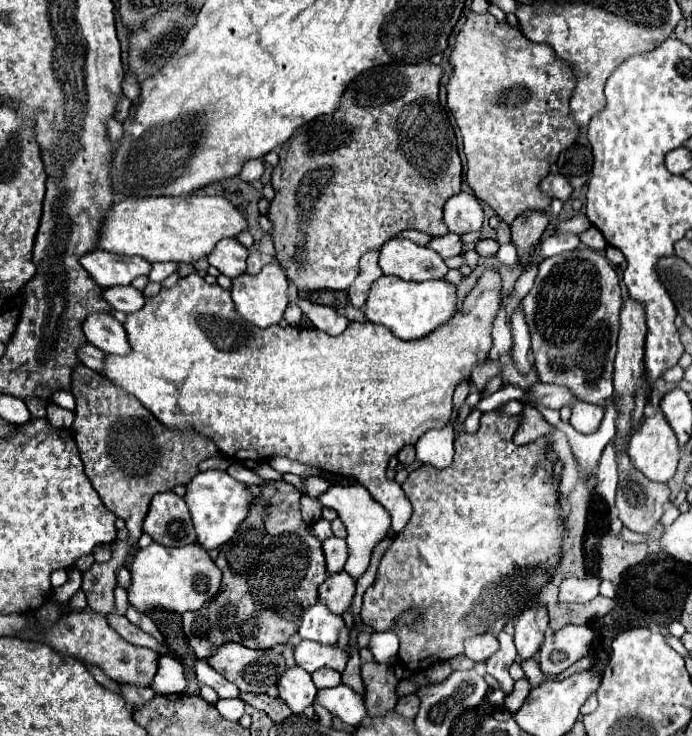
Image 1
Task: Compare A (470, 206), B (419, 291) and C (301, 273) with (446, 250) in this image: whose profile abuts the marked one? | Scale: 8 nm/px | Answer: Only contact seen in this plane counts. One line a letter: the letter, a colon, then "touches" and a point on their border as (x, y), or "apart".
A: touches (454, 232)
B: apart
C: touches (439, 235)

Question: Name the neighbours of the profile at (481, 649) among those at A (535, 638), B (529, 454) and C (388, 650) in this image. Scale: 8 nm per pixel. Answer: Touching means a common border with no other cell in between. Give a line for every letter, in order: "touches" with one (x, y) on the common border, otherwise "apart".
A: apart
B: touches (475, 636)
C: apart

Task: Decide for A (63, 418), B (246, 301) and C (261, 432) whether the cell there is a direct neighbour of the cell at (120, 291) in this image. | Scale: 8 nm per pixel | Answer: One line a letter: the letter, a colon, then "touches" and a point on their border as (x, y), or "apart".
A: apart
B: apart
C: touches (139, 308)

